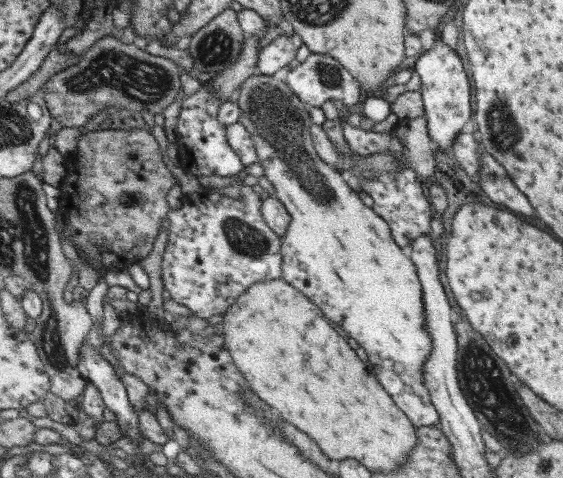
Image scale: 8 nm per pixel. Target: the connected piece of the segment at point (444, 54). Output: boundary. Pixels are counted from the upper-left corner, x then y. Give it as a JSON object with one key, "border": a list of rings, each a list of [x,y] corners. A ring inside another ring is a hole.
{"border":[[[435,34],[433,43],[426,51],[422,51],[420,56],[415,58],[409,67],[419,75],[419,92],[422,98],[423,115],[425,117],[427,136],[431,142],[437,144],[438,150],[445,152],[451,148],[453,140],[465,126],[467,118],[471,116],[471,88],[465,78],[465,72],[461,68],[459,58],[453,54],[453,50]]]}

